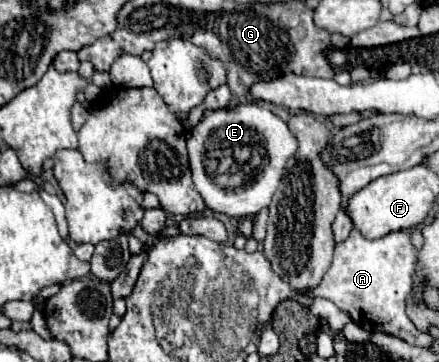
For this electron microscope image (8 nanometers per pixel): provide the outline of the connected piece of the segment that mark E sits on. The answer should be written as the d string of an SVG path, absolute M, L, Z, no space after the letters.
M240 104L234 108L208 110L200 124L188 136L188 158L194 180L194 190L202 196L212 212L226 214L228 218L252 218L272 200L272 194L282 178L286 160L296 152L296 138L290 134L286 122L260 104Z

